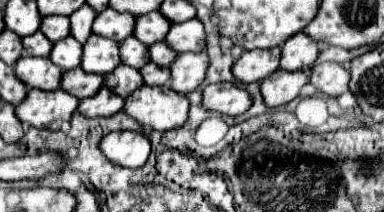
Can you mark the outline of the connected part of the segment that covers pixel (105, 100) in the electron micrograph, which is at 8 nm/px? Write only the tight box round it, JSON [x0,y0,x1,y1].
[79,86,123,118]

